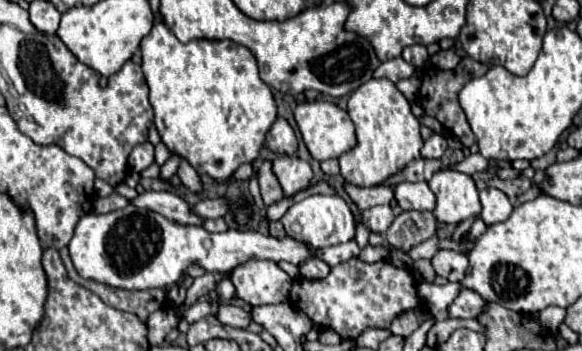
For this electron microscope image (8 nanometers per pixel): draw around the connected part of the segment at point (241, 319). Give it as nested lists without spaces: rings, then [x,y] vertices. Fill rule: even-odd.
[[[226,305],[226,307],[220,307],[218,315],[216,315],[224,325],[230,325],[230,327],[240,327],[240,329],[248,329],[252,317],[240,309],[240,307],[232,307],[232,305]]]

